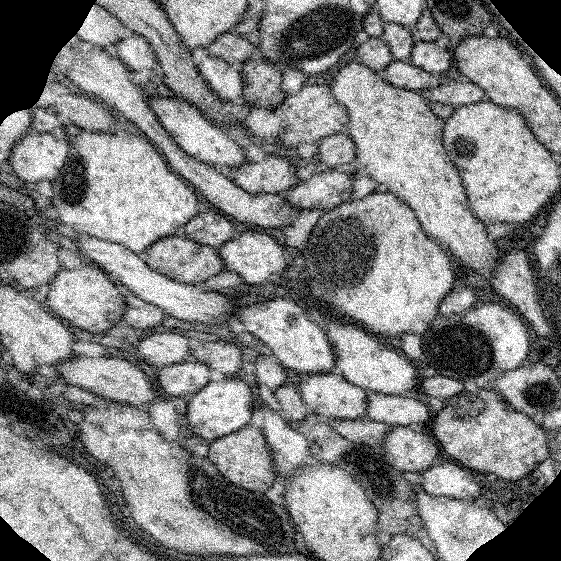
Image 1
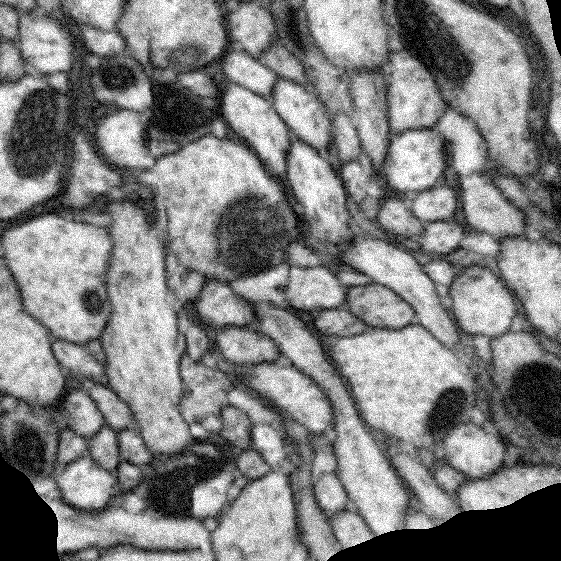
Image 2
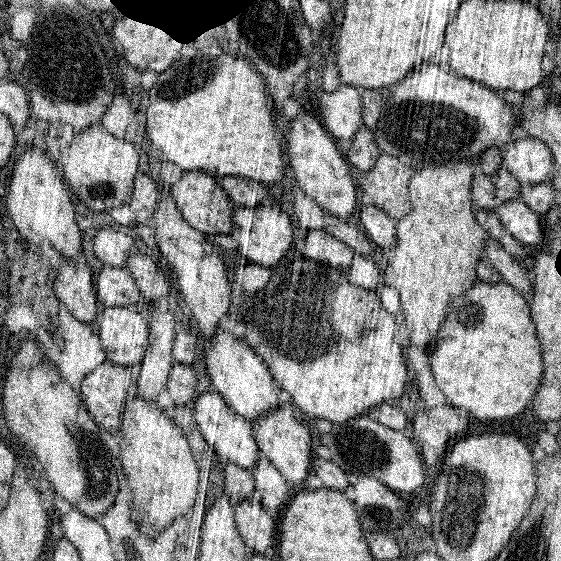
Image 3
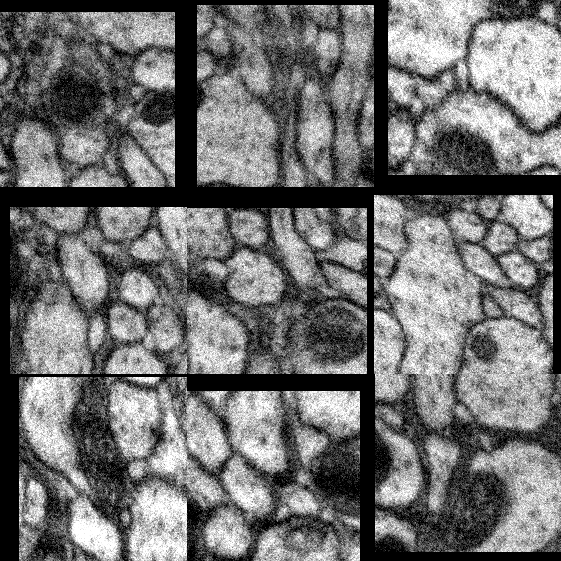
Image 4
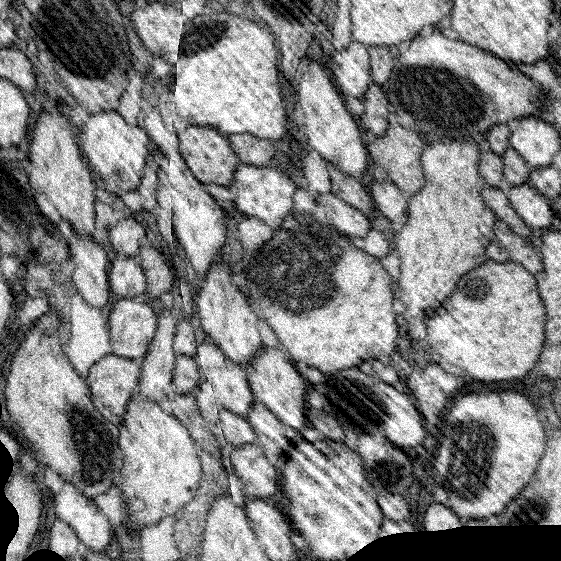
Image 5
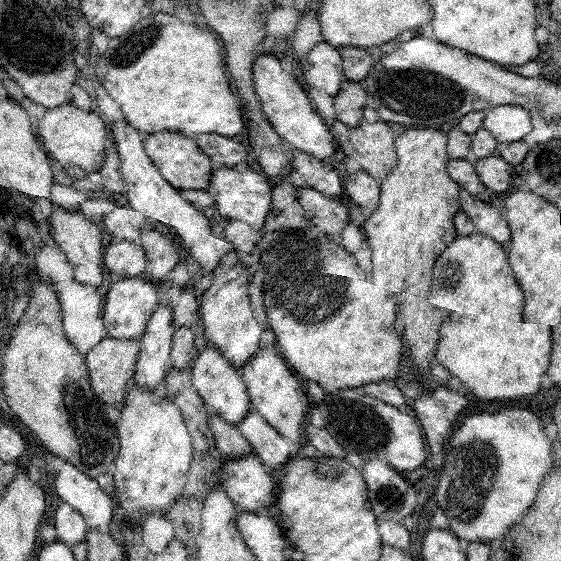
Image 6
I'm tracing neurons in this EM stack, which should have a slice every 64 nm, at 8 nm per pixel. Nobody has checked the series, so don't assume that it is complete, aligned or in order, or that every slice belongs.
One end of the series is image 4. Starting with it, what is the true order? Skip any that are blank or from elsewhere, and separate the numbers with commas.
4, 1, 2, 6, 5, 3

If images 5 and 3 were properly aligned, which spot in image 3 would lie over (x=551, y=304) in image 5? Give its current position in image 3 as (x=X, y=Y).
(x=548, y=329)

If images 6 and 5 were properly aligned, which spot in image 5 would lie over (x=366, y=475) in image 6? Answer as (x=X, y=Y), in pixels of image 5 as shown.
(x=362, y=455)

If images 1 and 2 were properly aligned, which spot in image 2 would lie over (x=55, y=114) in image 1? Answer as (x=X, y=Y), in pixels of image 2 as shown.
(x=433, y=475)

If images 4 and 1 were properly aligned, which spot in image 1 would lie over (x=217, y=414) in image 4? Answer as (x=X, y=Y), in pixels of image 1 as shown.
(x=328, y=369)

